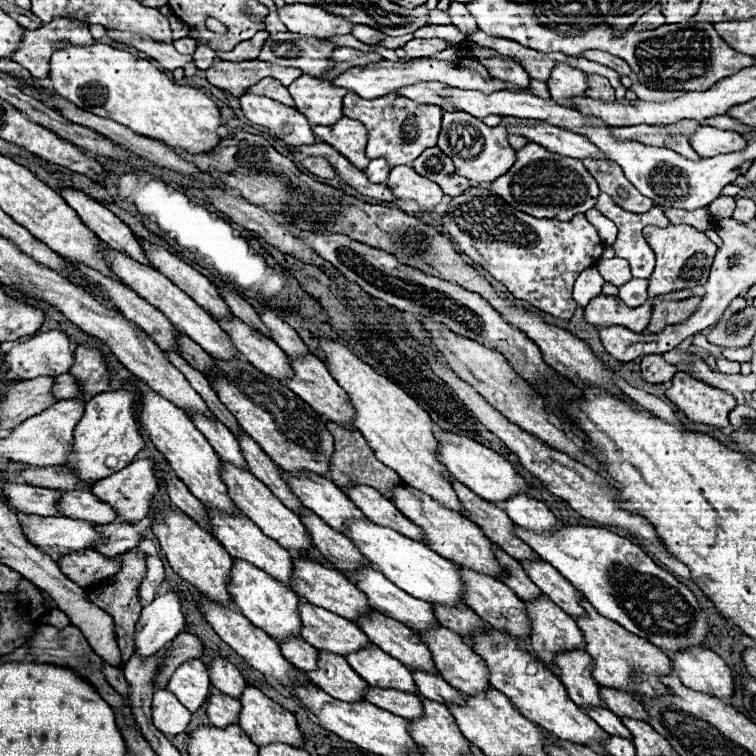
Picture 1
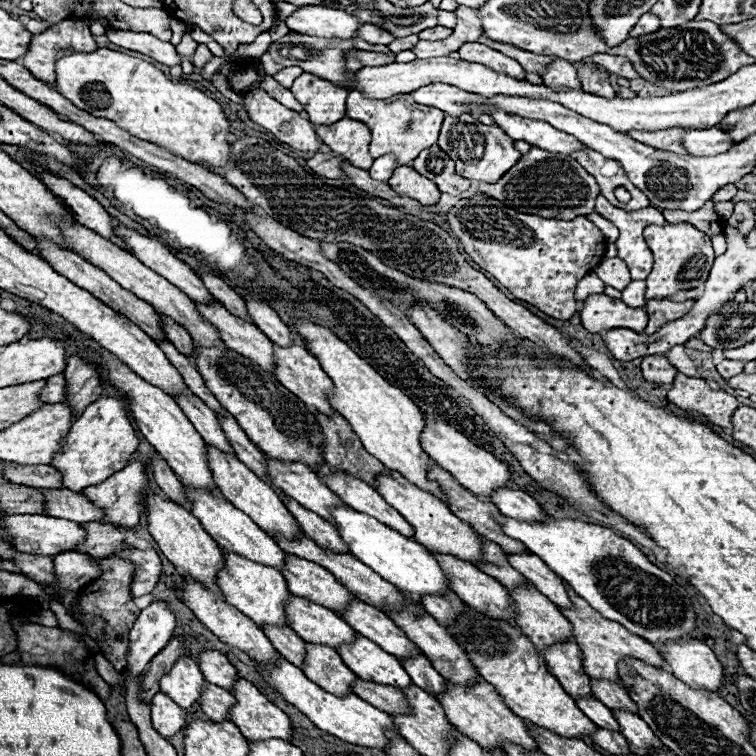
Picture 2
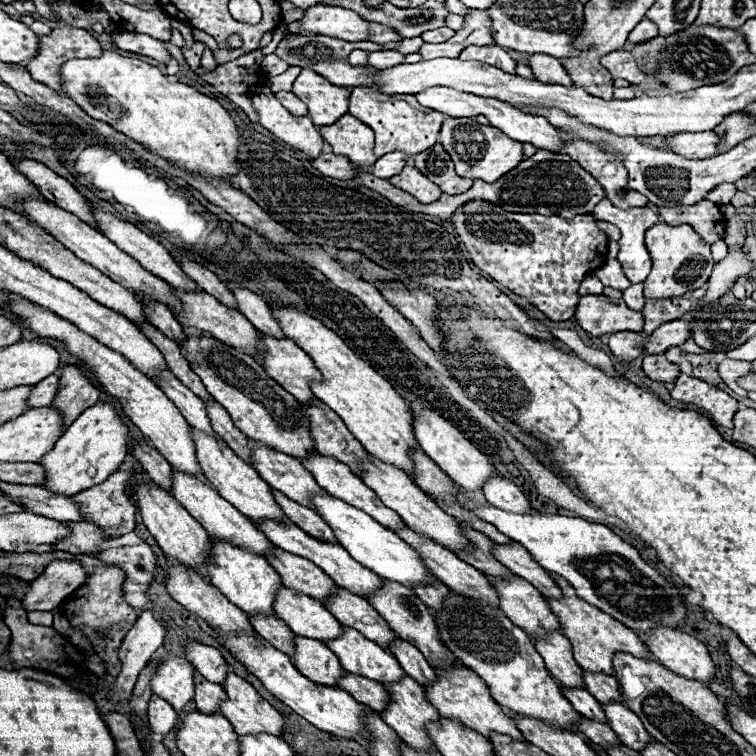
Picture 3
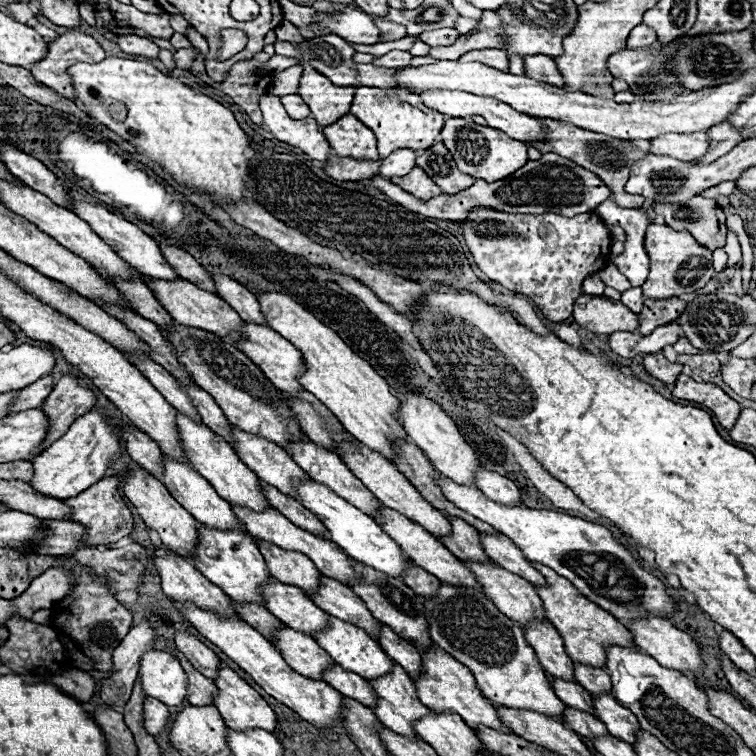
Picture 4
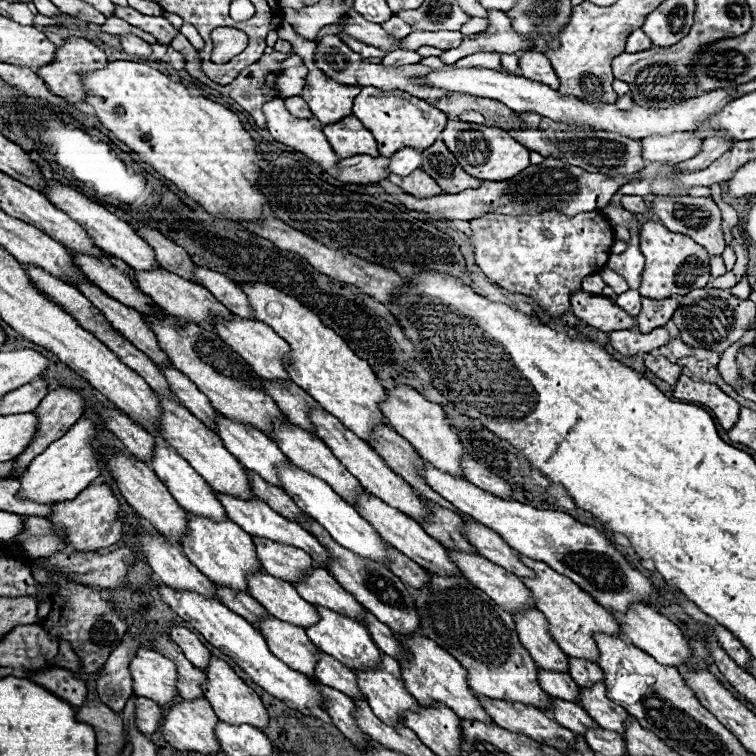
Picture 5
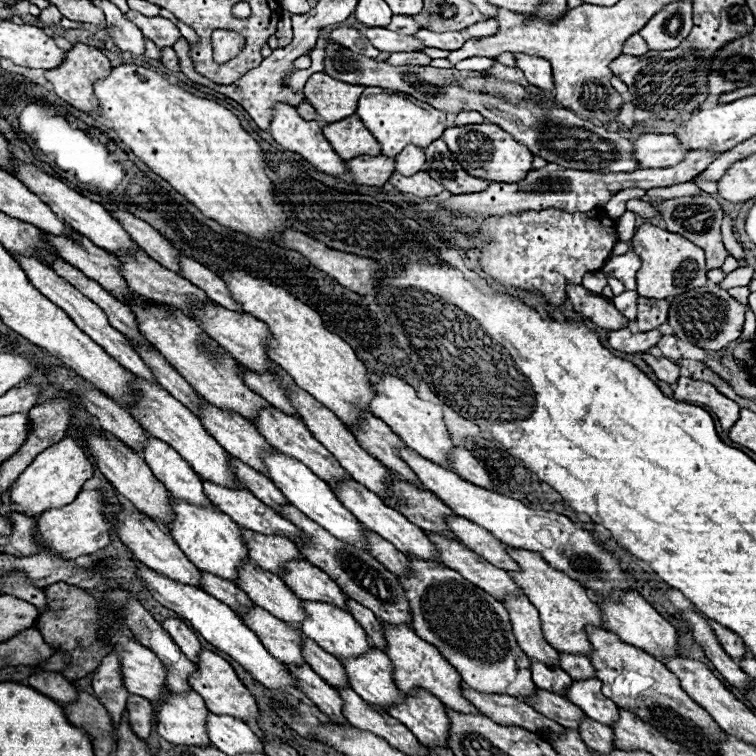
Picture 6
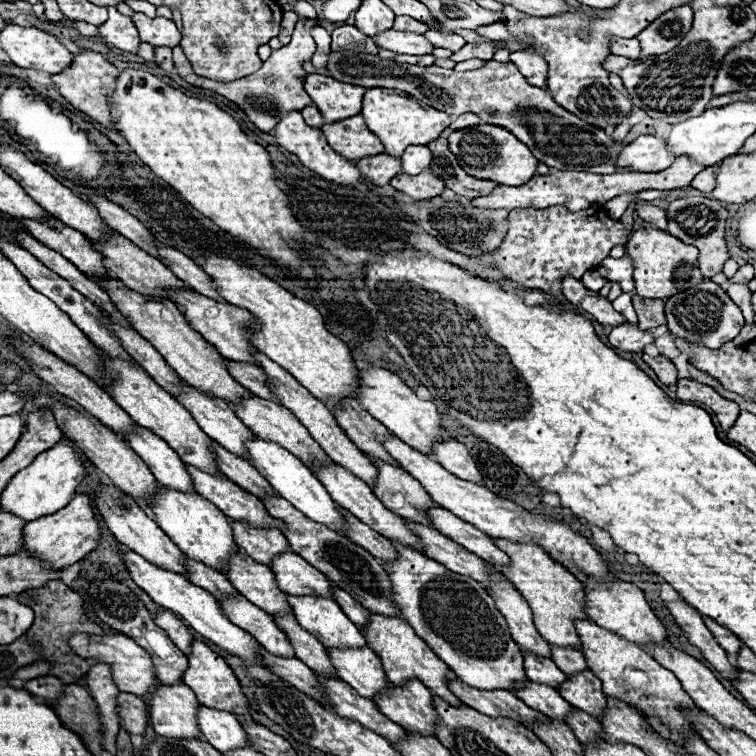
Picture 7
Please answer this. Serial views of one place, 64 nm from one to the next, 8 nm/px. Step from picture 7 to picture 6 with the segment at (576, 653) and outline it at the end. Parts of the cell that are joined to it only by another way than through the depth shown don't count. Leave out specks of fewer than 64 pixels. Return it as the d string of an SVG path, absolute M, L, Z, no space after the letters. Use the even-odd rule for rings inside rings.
M560 654L560 668L572 676L572 680L596 678L596 670L586 656L580 654Z

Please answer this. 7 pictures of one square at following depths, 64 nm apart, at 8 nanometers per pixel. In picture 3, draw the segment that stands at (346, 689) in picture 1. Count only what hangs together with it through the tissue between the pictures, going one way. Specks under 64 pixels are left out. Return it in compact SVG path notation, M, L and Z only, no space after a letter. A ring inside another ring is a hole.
M296 636L296 656L292 662L312 682L328 688L338 688L336 682L346 674L340 660L330 648L316 640L304 640L300 636Z

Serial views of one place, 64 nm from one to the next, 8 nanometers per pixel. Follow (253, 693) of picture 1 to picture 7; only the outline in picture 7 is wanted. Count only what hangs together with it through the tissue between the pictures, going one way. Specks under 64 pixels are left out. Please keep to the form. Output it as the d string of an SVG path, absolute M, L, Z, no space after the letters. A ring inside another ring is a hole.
M194 642L192 644L192 654L188 656L188 660L190 660L190 666L184 672L184 684L190 686L196 692L200 704L204 704L208 708L216 708L216 710L226 710L226 712L232 712L236 716L250 712L248 698L244 696L238 678L234 676L232 668L224 662L222 656L212 652L206 644Z

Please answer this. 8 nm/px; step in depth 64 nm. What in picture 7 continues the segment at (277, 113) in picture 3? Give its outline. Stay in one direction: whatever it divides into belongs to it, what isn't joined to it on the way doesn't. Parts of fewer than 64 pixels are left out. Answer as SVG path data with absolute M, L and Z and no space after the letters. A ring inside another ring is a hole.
M290 110L290 112L276 124L274 136L276 136L276 140L278 140L280 146L284 146L288 152L296 154L296 156L300 158L300 162L302 162L304 166L308 166L312 172L316 172L318 176L322 176L322 178L326 178L326 180L334 180L334 182L344 184L344 186L350 186L350 188L356 186L358 182L362 182L362 176L360 176L360 172L356 170L354 162L350 162L350 160L342 158L340 154L336 154L336 152L328 146L322 130L308 126L308 124L302 120L300 112Z

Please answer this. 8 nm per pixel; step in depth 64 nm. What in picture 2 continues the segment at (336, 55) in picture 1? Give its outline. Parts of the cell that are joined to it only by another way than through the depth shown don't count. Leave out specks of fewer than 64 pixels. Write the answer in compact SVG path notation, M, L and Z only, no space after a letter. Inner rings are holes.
M348 50L342 54L344 58L358 58L362 62L362 66L384 66L384 64L390 64L396 60L396 56L386 56L386 54L380 54L380 52L366 52L366 50Z

